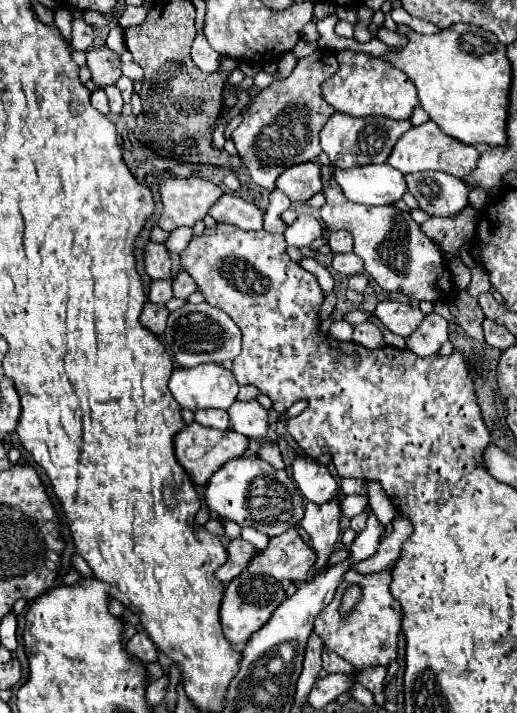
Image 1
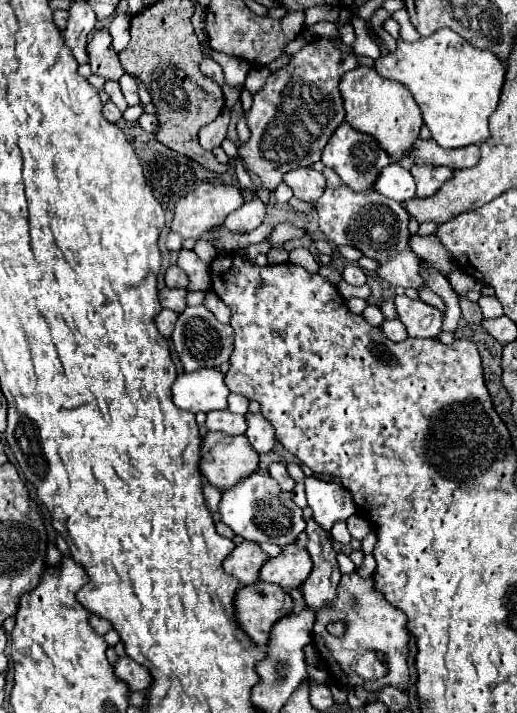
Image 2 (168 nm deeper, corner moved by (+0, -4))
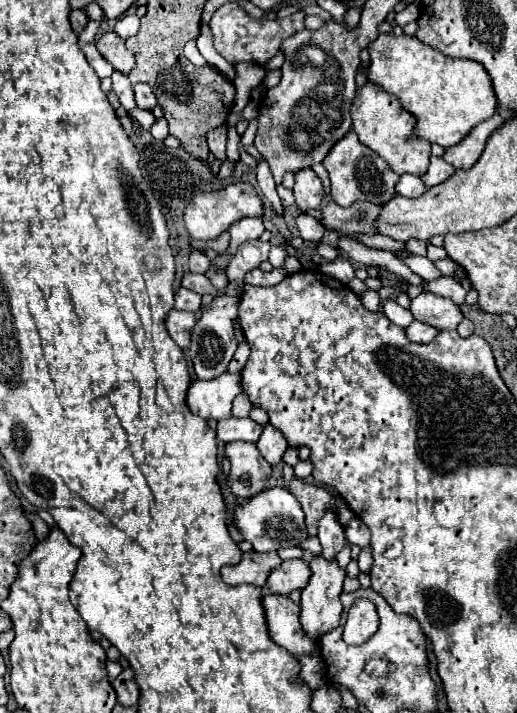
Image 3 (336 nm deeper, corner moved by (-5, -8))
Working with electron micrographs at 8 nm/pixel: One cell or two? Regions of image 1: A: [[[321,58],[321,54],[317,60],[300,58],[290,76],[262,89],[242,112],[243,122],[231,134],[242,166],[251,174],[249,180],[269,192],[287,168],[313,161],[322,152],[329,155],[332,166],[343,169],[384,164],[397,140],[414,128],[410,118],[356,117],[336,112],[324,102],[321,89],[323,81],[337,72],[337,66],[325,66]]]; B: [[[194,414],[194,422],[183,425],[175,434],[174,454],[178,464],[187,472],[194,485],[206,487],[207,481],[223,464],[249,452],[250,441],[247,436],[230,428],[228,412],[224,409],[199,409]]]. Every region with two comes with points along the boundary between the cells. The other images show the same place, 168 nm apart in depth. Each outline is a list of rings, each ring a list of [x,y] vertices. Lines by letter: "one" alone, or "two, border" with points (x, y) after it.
A: two, border (335, 111), (322, 125), (319, 133), (319, 145), (322, 151)
B: two, border (194, 422), (218, 429), (229, 428)

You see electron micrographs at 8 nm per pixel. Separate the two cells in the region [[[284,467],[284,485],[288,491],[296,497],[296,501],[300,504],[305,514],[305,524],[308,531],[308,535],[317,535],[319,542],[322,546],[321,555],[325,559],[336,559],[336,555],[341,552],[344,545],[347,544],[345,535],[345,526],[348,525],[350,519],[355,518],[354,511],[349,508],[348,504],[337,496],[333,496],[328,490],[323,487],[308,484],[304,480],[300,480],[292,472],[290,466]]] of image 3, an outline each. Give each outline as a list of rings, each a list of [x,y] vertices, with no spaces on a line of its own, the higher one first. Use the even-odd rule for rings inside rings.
[[[290,466],[283,467],[284,474],[281,475],[284,476],[284,485],[296,497],[296,501],[305,514],[308,535],[317,535],[320,517],[329,507],[335,507],[337,517],[343,526],[348,525],[349,520],[355,518],[354,511],[338,495],[333,496],[323,487],[298,479],[297,476],[294,476],[295,472],[292,472]]]
[[[335,507],[327,508],[320,517],[317,530],[317,537],[322,546],[321,555],[328,560],[336,559],[336,555],[341,552],[347,541],[345,526],[340,523]]]

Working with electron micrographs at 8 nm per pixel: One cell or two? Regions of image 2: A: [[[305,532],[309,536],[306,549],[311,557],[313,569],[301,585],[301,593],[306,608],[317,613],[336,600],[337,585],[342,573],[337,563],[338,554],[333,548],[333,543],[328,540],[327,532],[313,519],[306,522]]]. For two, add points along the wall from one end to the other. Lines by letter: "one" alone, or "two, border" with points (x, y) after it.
A: one

